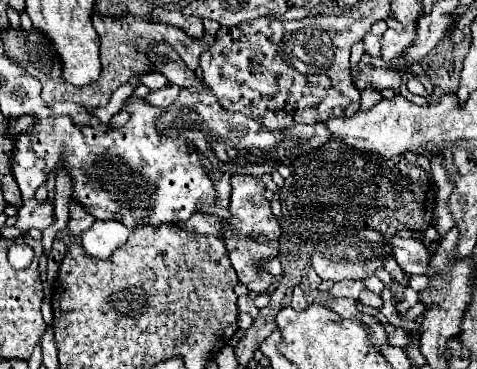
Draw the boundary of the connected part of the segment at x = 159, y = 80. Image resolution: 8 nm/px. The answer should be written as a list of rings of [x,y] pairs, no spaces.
[[[149,72],[149,74],[141,76],[141,84],[145,84],[151,92],[155,92],[155,90],[165,88],[167,86],[167,80],[165,80],[165,76],[161,72]]]

